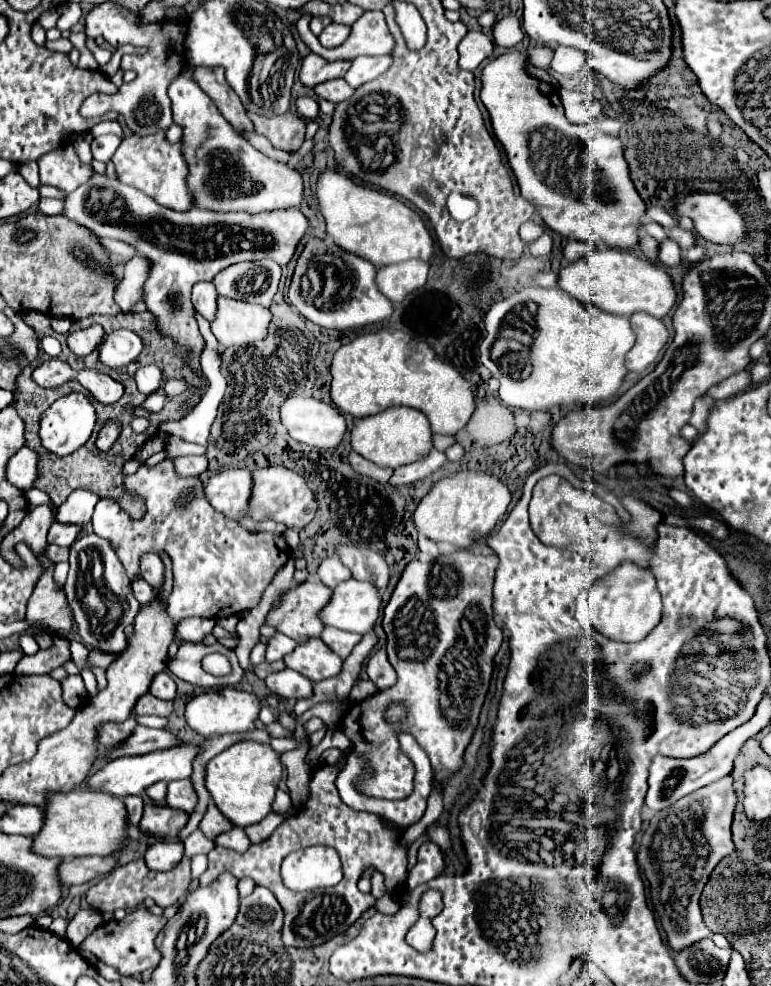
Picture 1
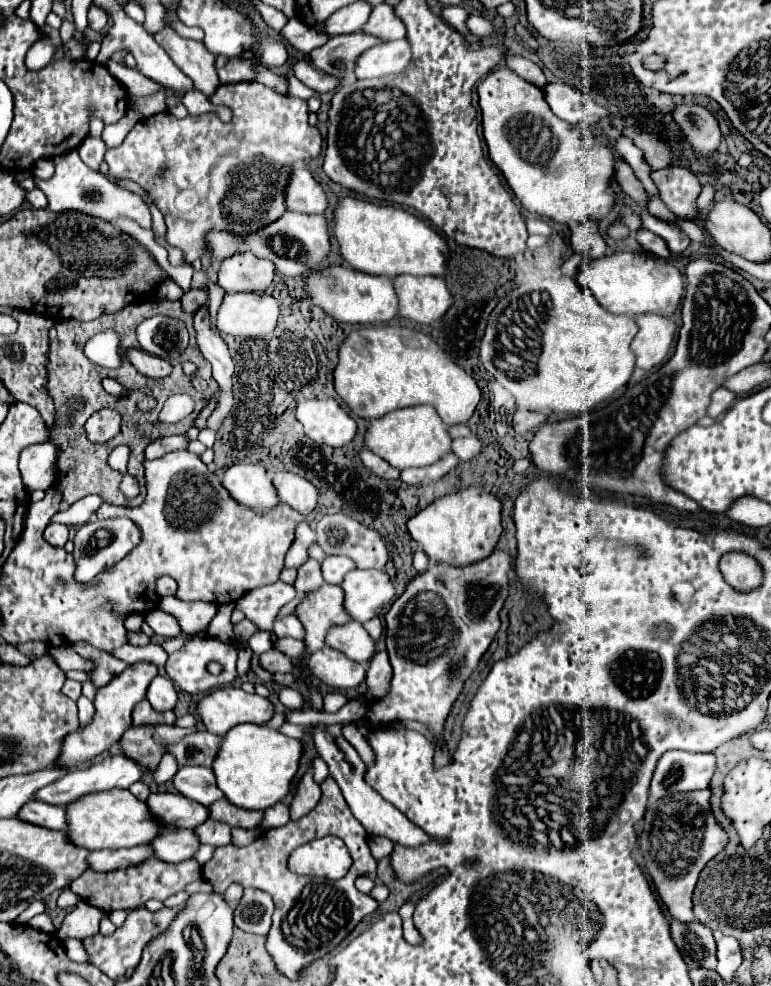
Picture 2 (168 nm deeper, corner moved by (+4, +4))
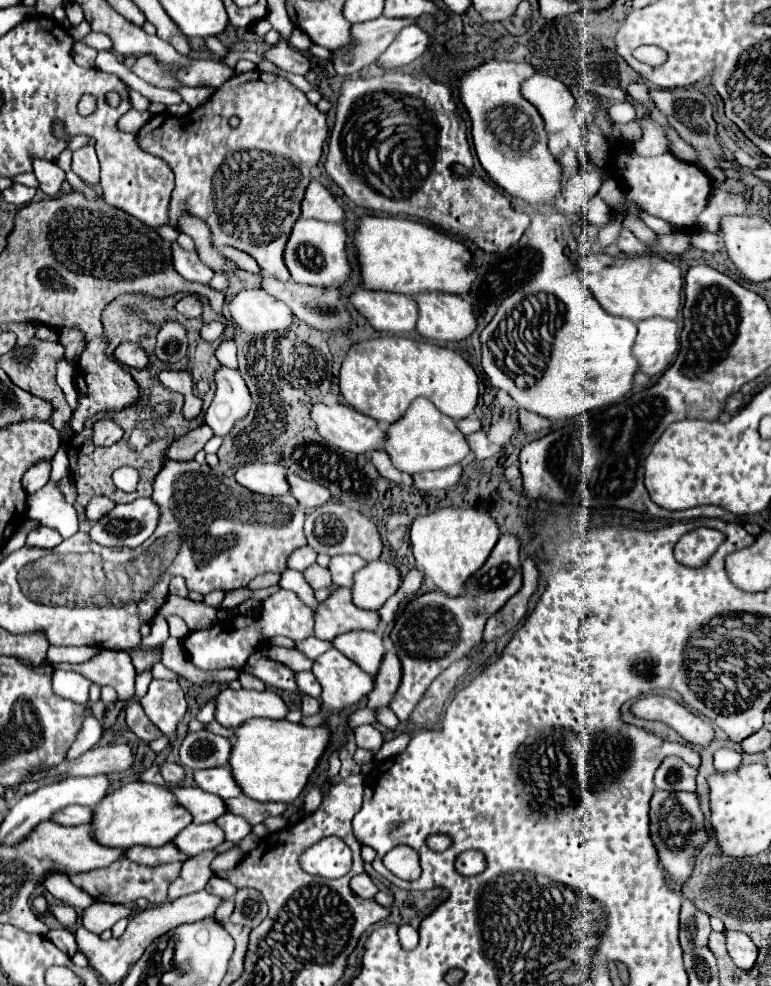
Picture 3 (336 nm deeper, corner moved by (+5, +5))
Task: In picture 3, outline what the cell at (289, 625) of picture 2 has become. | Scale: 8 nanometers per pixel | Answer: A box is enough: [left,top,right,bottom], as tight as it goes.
[183,590,313,670]

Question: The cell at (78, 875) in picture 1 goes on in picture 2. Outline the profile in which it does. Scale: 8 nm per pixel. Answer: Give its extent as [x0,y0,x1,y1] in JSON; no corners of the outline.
[88,845,152,873]

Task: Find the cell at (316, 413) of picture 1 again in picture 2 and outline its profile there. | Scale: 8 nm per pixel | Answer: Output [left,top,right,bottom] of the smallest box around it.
[296,399,356,447]

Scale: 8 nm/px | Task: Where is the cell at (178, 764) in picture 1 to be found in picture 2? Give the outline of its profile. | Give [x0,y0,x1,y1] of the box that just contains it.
[36,755,146,807]

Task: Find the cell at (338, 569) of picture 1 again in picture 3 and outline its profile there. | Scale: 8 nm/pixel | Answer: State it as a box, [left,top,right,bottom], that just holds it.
[329,554,367,586]

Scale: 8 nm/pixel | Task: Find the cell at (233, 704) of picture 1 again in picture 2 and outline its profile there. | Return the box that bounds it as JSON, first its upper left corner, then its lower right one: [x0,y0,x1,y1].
[196,687,272,737]

